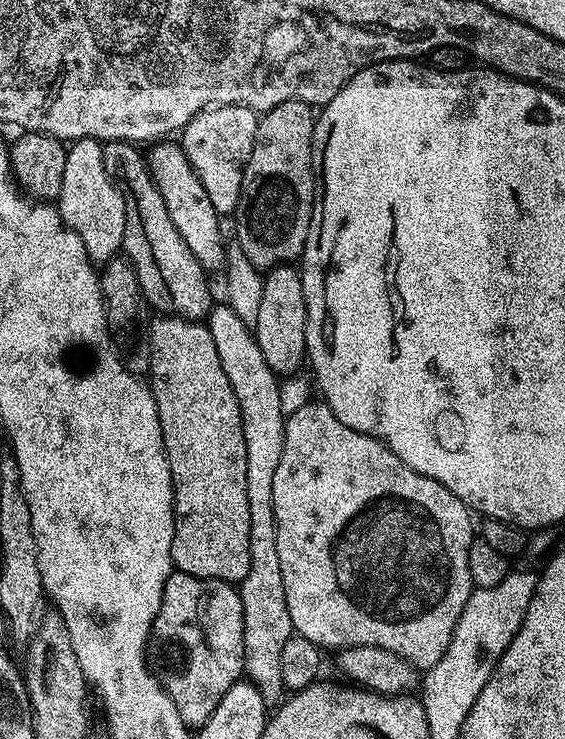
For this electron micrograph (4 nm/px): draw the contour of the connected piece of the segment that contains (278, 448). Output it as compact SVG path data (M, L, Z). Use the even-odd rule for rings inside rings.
M217 303L208 313L206 323L210 330L210 338L214 338L214 346L218 349L222 370L234 390L234 398L238 398L238 410L242 418L242 438L246 438L246 502L250 502L250 570L246 578L238 584L244 623L244 672L266 702L276 699L279 701L286 692L282 682L282 646L286 646L286 642L294 634L290 622L290 610L286 610L282 566L278 566L278 530L274 522L274 474L278 470L278 461L282 458L286 419L282 410L281 381L276 372L270 370L270 366L266 366L266 358L262 355L262 349L258 347L253 329L242 322L242 318L238 318L238 314L234 314L234 310L230 310L227 303Z

